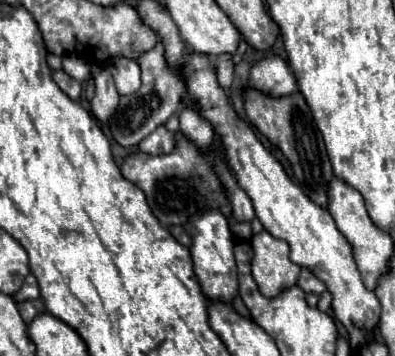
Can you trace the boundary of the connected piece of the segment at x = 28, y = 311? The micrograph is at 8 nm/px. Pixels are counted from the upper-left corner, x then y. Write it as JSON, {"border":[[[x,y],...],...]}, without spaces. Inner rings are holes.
{"border":[[[41,299],[27,301],[27,303],[19,303],[19,313],[21,313],[21,317],[23,317],[25,323],[31,323],[37,315],[45,313],[45,305],[43,305]]]}

